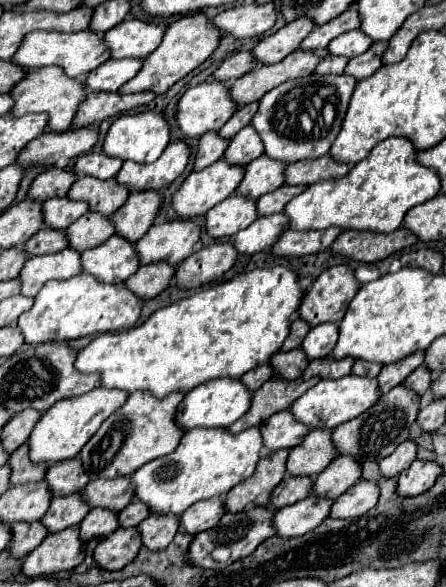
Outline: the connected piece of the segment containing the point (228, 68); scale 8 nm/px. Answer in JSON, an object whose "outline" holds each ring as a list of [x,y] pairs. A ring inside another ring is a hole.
{"outline":[[[239,51],[231,57],[227,57],[219,69],[215,69],[213,79],[217,79],[219,83],[231,83],[239,77],[243,77],[245,73],[249,73],[255,67],[255,59],[251,57],[249,51]]]}

